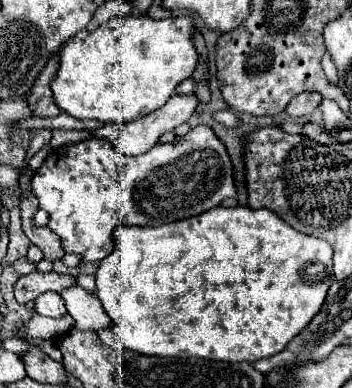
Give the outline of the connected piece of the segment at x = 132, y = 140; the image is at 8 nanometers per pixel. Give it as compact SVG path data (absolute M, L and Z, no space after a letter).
M174 94L174 96L170 96L170 100L168 100L162 108L158 108L158 110L154 110L154 112L150 112L150 114L138 118L138 120L132 120L132 122L124 122L124 124L104 124L102 128L94 130L92 136L110 140L110 142L116 146L116 150L120 150L120 154L124 154L124 156L144 154L146 150L150 150L150 148L158 142L158 138L160 138L164 132L174 130L176 126L180 126L182 122L186 122L186 120L194 114L196 106L198 106L198 98L196 98L194 94L188 94L188 96Z

